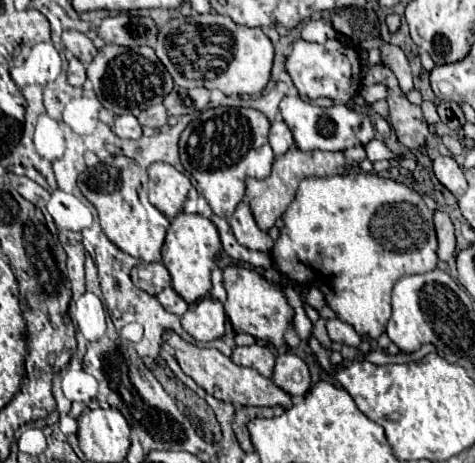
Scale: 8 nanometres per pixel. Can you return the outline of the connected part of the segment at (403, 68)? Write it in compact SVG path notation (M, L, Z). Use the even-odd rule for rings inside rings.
M382 43L380 55L382 55L382 63L396 75L400 89L404 93L410 93L412 91L412 69L410 69L410 63L408 63L404 51L398 45Z

